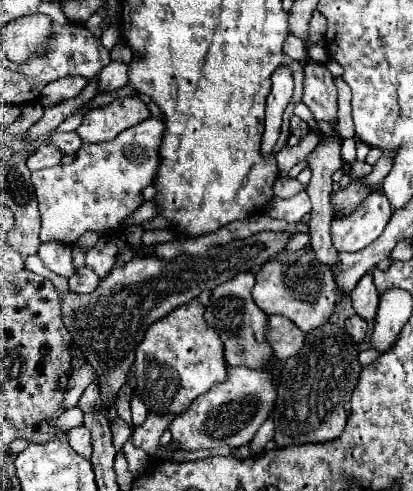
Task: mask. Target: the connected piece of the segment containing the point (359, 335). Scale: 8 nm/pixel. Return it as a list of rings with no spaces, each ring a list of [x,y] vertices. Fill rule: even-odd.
[[[352,316],[346,320],[346,330],[356,344],[362,344],[366,338],[366,332],[368,332],[368,322],[360,316]]]

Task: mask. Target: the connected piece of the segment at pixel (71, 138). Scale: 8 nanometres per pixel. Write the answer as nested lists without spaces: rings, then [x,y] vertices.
[[[58,132],[58,134],[54,134],[48,142],[60,146],[60,150],[62,150],[64,154],[74,154],[74,152],[82,146],[82,140],[78,138],[76,132]]]

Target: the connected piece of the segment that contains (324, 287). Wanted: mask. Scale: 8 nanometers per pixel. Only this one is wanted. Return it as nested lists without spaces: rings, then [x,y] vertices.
[[[302,248],[296,252],[280,252],[278,258],[268,260],[256,272],[256,286],[252,288],[252,298],[264,314],[282,314],[292,320],[302,332],[314,330],[330,320],[338,294],[332,272],[322,264],[312,248]]]

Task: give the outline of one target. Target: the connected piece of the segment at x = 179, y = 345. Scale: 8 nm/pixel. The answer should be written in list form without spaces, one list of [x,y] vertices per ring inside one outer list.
[[[198,300],[172,310],[146,330],[144,340],[136,348],[136,388],[152,414],[182,414],[192,400],[208,392],[212,384],[224,382],[226,362],[220,338],[216,330],[206,324],[204,310]]]

